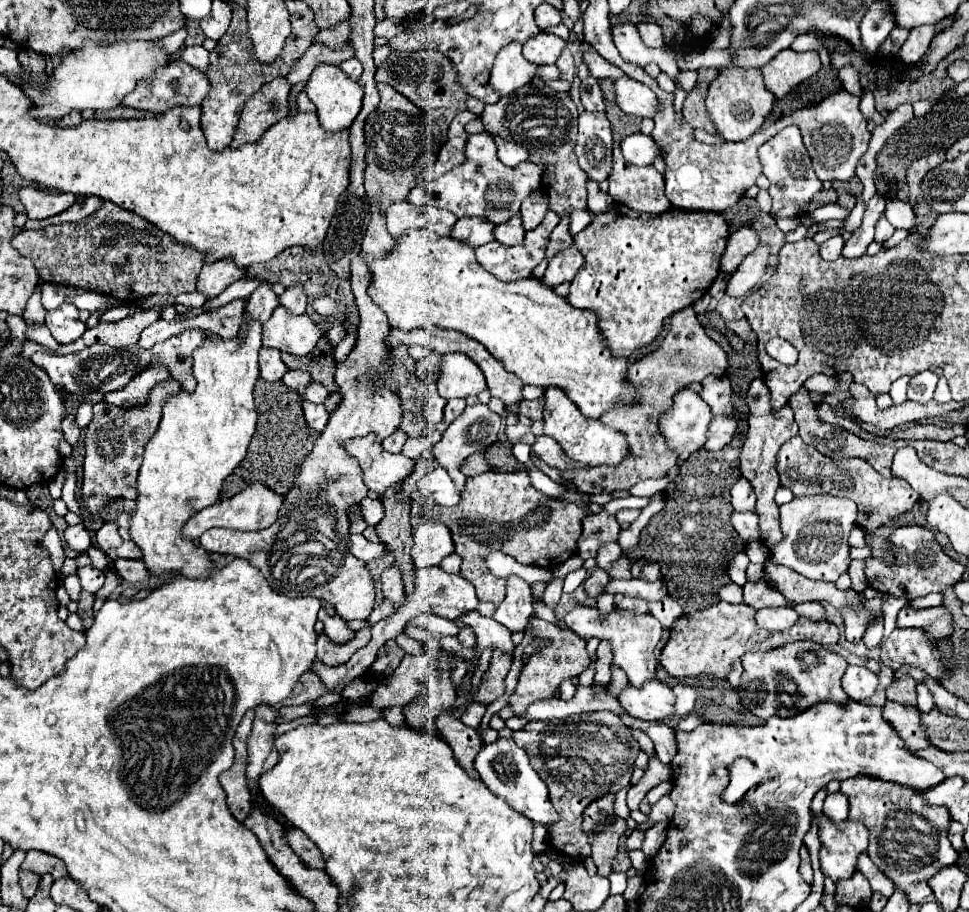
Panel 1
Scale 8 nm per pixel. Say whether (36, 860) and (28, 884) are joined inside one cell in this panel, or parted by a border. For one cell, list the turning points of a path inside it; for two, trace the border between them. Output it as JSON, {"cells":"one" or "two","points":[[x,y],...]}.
{"cells":"two","points":[[21,870],[33,871],[34,873],[37,873],[39,876],[41,876]]}

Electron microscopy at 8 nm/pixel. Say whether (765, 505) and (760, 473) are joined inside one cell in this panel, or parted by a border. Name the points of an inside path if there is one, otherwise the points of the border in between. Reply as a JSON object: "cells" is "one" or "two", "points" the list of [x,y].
{"cells":"one","points":[[769,489]]}

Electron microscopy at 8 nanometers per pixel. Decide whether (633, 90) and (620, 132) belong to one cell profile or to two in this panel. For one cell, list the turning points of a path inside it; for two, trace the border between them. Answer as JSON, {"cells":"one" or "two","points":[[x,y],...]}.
{"cells":"two","points":[[615,80],[614,87],[616,92],[617,104],[621,107],[621,110],[625,114],[635,115],[643,118]]}

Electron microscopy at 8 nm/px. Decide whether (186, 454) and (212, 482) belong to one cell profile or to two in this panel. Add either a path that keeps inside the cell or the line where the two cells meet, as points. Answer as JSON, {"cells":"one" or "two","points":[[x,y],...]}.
{"cells":"one","points":[[202,475]]}

